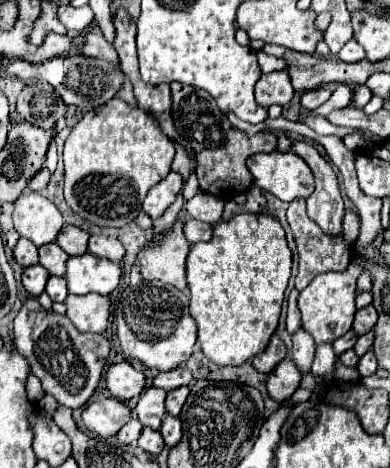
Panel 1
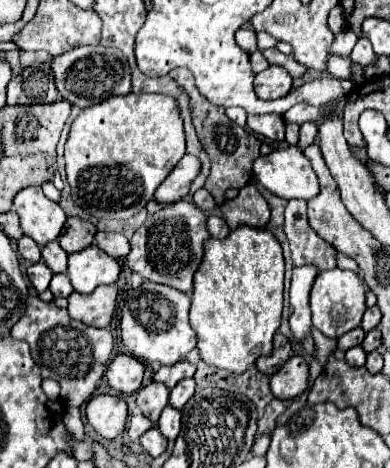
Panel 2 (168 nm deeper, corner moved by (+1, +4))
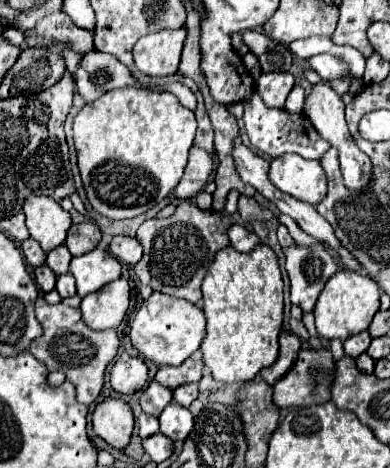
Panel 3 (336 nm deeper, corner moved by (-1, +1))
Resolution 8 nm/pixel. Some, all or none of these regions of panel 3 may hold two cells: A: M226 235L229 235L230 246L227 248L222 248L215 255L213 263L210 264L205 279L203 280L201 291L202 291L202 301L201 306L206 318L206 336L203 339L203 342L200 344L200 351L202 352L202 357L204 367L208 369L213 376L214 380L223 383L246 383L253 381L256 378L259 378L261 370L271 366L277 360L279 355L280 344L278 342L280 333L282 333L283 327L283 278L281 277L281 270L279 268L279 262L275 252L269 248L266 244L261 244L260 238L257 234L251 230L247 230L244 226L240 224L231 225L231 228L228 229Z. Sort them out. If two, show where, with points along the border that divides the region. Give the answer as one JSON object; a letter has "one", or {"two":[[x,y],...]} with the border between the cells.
{"A":{"two":[[260,243],[247,252],[239,251],[232,245],[230,246]]}}

